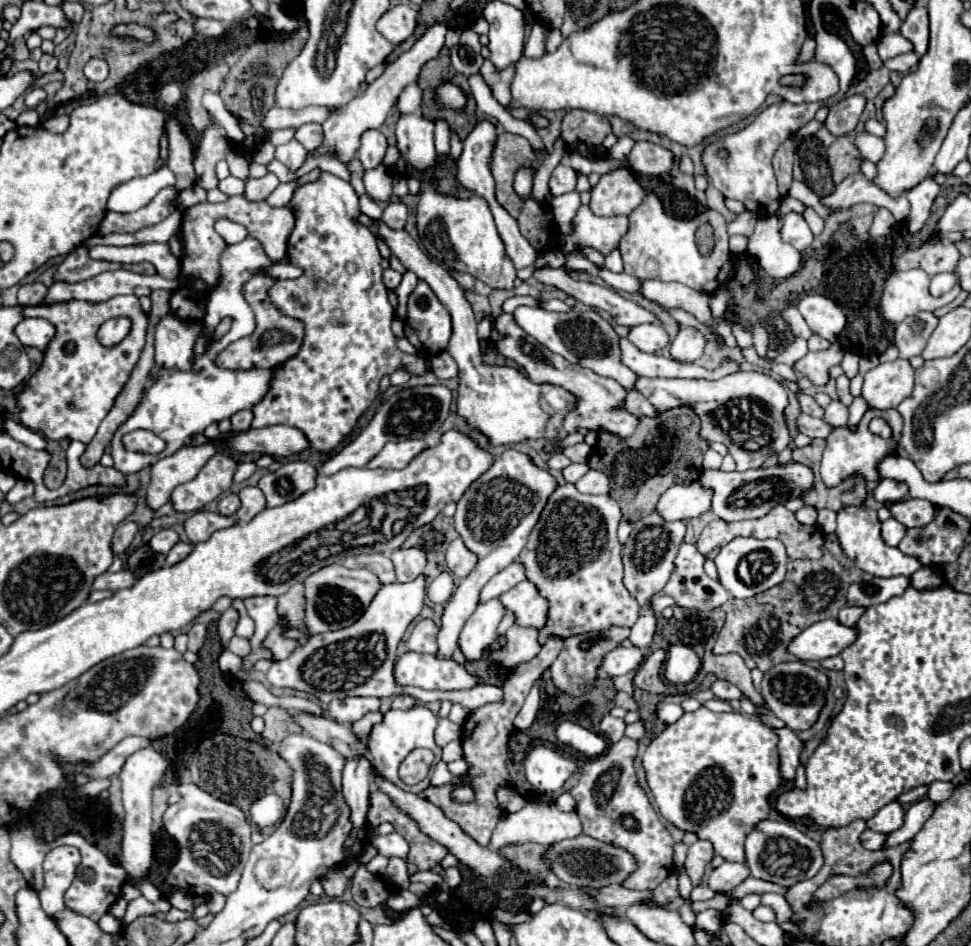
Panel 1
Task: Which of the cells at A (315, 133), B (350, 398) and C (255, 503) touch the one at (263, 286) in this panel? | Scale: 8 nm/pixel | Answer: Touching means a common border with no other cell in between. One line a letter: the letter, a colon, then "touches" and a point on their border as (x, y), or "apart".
A: apart
B: touches (289, 317)
C: apart

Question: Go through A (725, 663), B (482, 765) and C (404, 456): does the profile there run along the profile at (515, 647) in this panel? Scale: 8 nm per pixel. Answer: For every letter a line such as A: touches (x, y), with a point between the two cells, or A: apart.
A: apart
B: touches (528, 659)
C: apart

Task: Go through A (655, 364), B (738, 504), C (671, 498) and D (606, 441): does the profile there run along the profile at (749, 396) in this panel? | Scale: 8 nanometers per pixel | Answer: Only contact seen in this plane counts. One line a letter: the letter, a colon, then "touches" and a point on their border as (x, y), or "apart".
A: touches (688, 377)
B: touches (748, 469)
C: apart
D: touches (694, 414)

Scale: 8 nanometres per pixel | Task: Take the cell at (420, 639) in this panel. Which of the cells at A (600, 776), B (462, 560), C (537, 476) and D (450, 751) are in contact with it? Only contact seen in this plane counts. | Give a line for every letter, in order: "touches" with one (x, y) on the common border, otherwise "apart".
A: apart
B: apart
C: touches (436, 642)
D: apart

